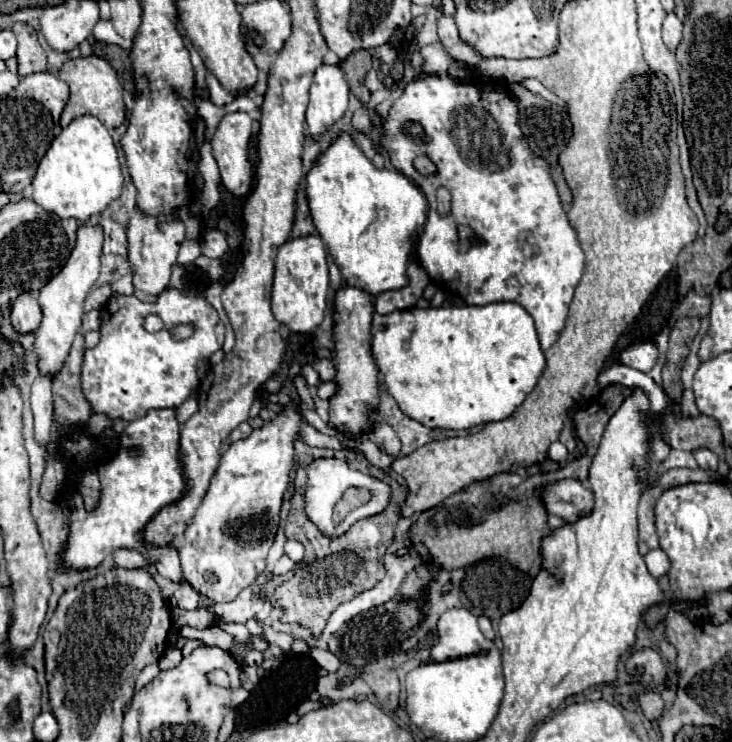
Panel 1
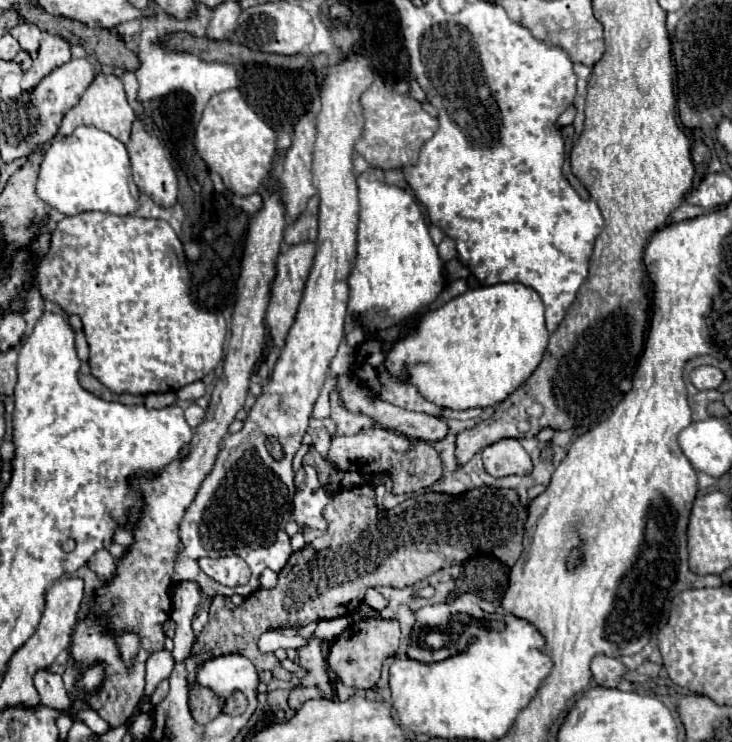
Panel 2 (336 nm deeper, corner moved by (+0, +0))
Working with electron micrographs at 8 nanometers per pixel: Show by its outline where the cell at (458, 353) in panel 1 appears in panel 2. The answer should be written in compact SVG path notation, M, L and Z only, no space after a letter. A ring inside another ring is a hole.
M495 284L469 290L449 300L445 306L427 312L411 332L393 344L387 354L385 368L399 382L415 384L425 400L441 408L489 408L503 402L533 374L545 354L547 340L549 332L545 328L541 296L523 284Z

